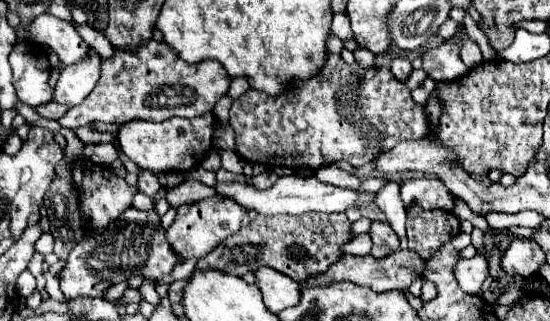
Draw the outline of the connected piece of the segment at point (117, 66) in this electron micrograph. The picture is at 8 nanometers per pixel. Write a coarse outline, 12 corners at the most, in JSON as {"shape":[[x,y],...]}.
{"shape":[[164,42],[102,62],[58,122],[162,122],[212,112],[232,78]]}

